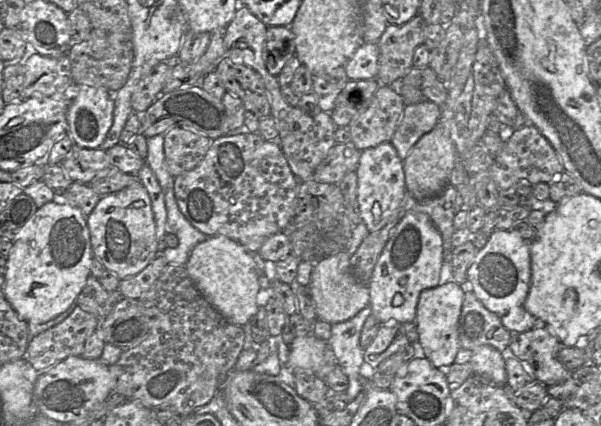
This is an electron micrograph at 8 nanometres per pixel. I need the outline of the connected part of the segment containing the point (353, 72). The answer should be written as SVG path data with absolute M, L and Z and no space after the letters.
M362 43L344 69L349 80L377 79L379 49L378 43Z

